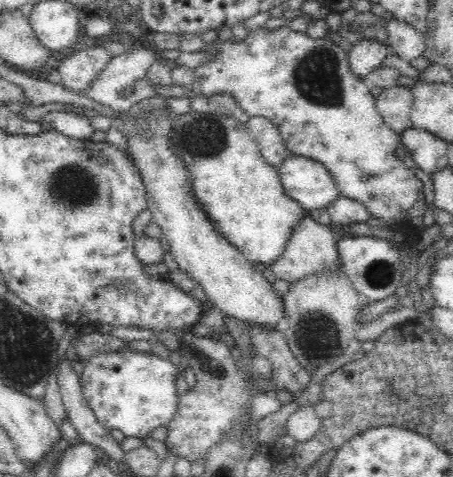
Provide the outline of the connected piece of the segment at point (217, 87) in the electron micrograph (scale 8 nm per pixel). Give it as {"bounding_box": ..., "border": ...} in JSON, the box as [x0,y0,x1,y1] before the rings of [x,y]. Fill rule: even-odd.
{"bounding_box":[189,27,424,248],"border":[[[257,27],[248,32],[243,42],[222,42],[218,39],[213,46],[206,44],[204,51],[213,54],[213,60],[194,70],[193,84],[189,88],[193,94],[232,94],[237,105],[250,118],[268,119],[279,129],[291,155],[309,157],[325,165],[339,189],[339,196],[346,196],[365,205],[369,216],[382,220],[383,228],[387,228],[394,237],[397,234],[404,236],[407,241],[404,248],[418,246],[417,240],[423,227],[413,225],[409,210],[424,190],[423,183],[413,170],[395,157],[400,138],[378,114],[375,97],[369,93],[370,84],[351,73],[346,52],[331,39],[324,37],[313,40],[305,33],[294,32],[287,27],[274,30]]]}

